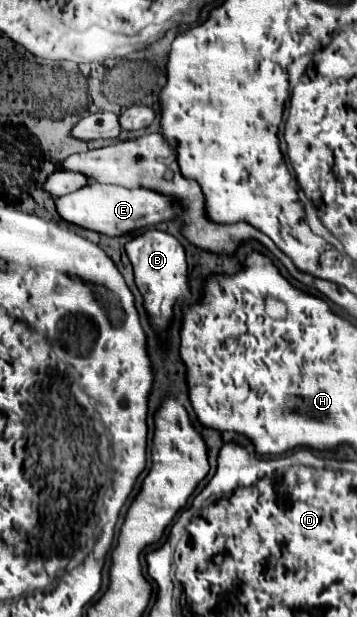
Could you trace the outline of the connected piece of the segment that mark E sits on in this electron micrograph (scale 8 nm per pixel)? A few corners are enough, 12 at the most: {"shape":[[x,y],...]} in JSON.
{"shape":[[88,183],[60,219],[120,237],[180,211],[156,191]]}

